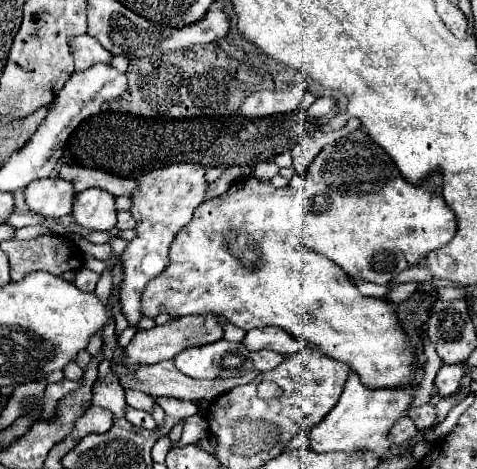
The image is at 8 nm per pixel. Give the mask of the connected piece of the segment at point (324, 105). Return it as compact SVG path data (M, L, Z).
M318 97L312 107L306 111L306 115L310 119L320 119L320 117L326 117L332 113L332 107L334 107L334 99L332 97Z

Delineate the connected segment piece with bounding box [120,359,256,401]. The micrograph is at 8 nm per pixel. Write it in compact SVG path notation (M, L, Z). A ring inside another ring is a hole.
M172 359L168 361L160 361L156 365L142 365L138 367L130 377L122 377L120 385L124 389L138 389L138 391L144 391L144 393L152 393L156 397L178 397L178 399L186 399L186 401L198 401L198 399L208 399L208 401L214 401L218 399L222 393L228 393L230 389L242 385L242 383L248 383L250 379L256 377L256 371L252 373L246 373L244 377L236 377L236 379L214 379L214 381L196 381L192 377L186 377L176 365Z

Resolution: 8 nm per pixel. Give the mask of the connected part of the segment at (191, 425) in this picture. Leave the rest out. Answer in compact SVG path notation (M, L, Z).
M202 413L188 417L188 419L186 419L186 425L184 425L184 433L186 433L186 435L184 435L180 441L172 443L172 445L170 445L170 449L176 449L176 447L182 447L182 445L188 445L188 443L200 441L200 439L202 439L202 435L198 435L198 437L196 437L196 433L206 433L206 437L208 437L208 435L210 435L208 427L210 427L210 425L208 425L208 421L206 421L206 417L204 417Z

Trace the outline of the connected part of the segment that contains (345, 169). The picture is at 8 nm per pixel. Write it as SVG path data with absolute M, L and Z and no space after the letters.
M352 131L340 141L326 145L304 173L304 179L306 185L302 193L294 195L290 211L292 237L300 245L332 259L350 279L390 285L400 271L420 263L430 251L444 247L456 233L456 215L442 197L440 173L430 175L420 187L406 183L392 159L364 131Z

